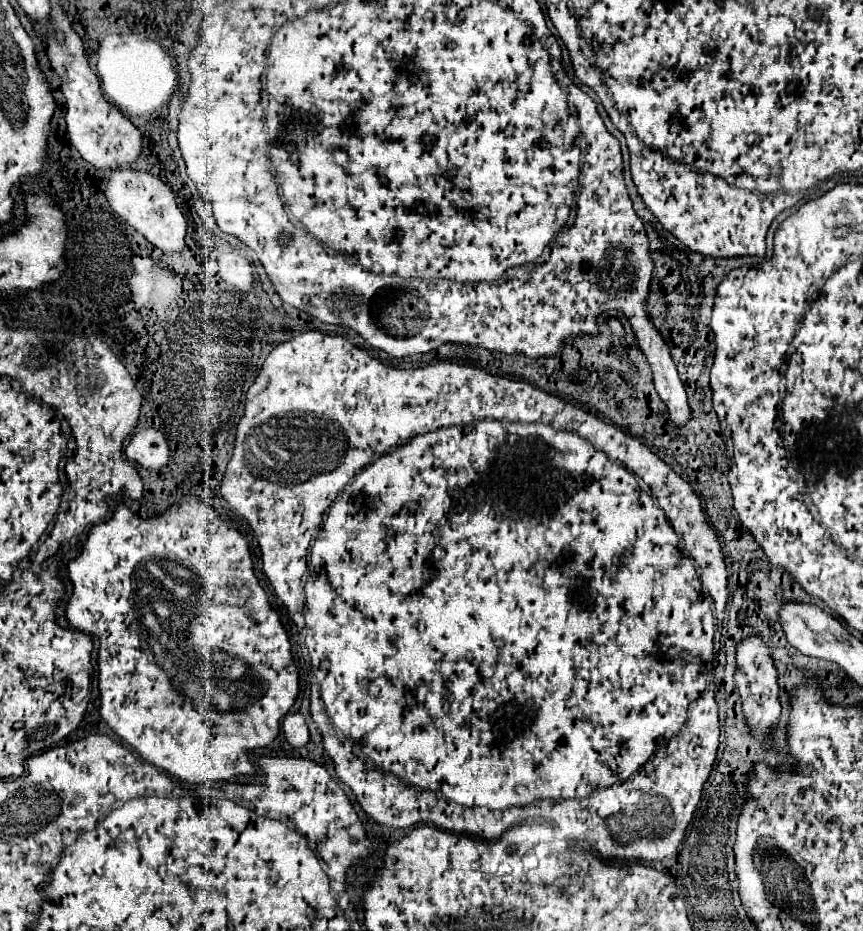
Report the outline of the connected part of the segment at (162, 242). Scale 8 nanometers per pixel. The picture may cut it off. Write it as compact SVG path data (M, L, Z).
M114 170L106 180L106 198L112 210L122 216L132 228L142 232L152 246L164 252L180 252L186 246L186 218L178 210L172 190L156 176L138 170Z

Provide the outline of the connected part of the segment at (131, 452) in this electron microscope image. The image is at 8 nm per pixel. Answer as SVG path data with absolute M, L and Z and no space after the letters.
M142 428L126 446L126 456L148 470L160 470L170 458L170 448L160 430Z

